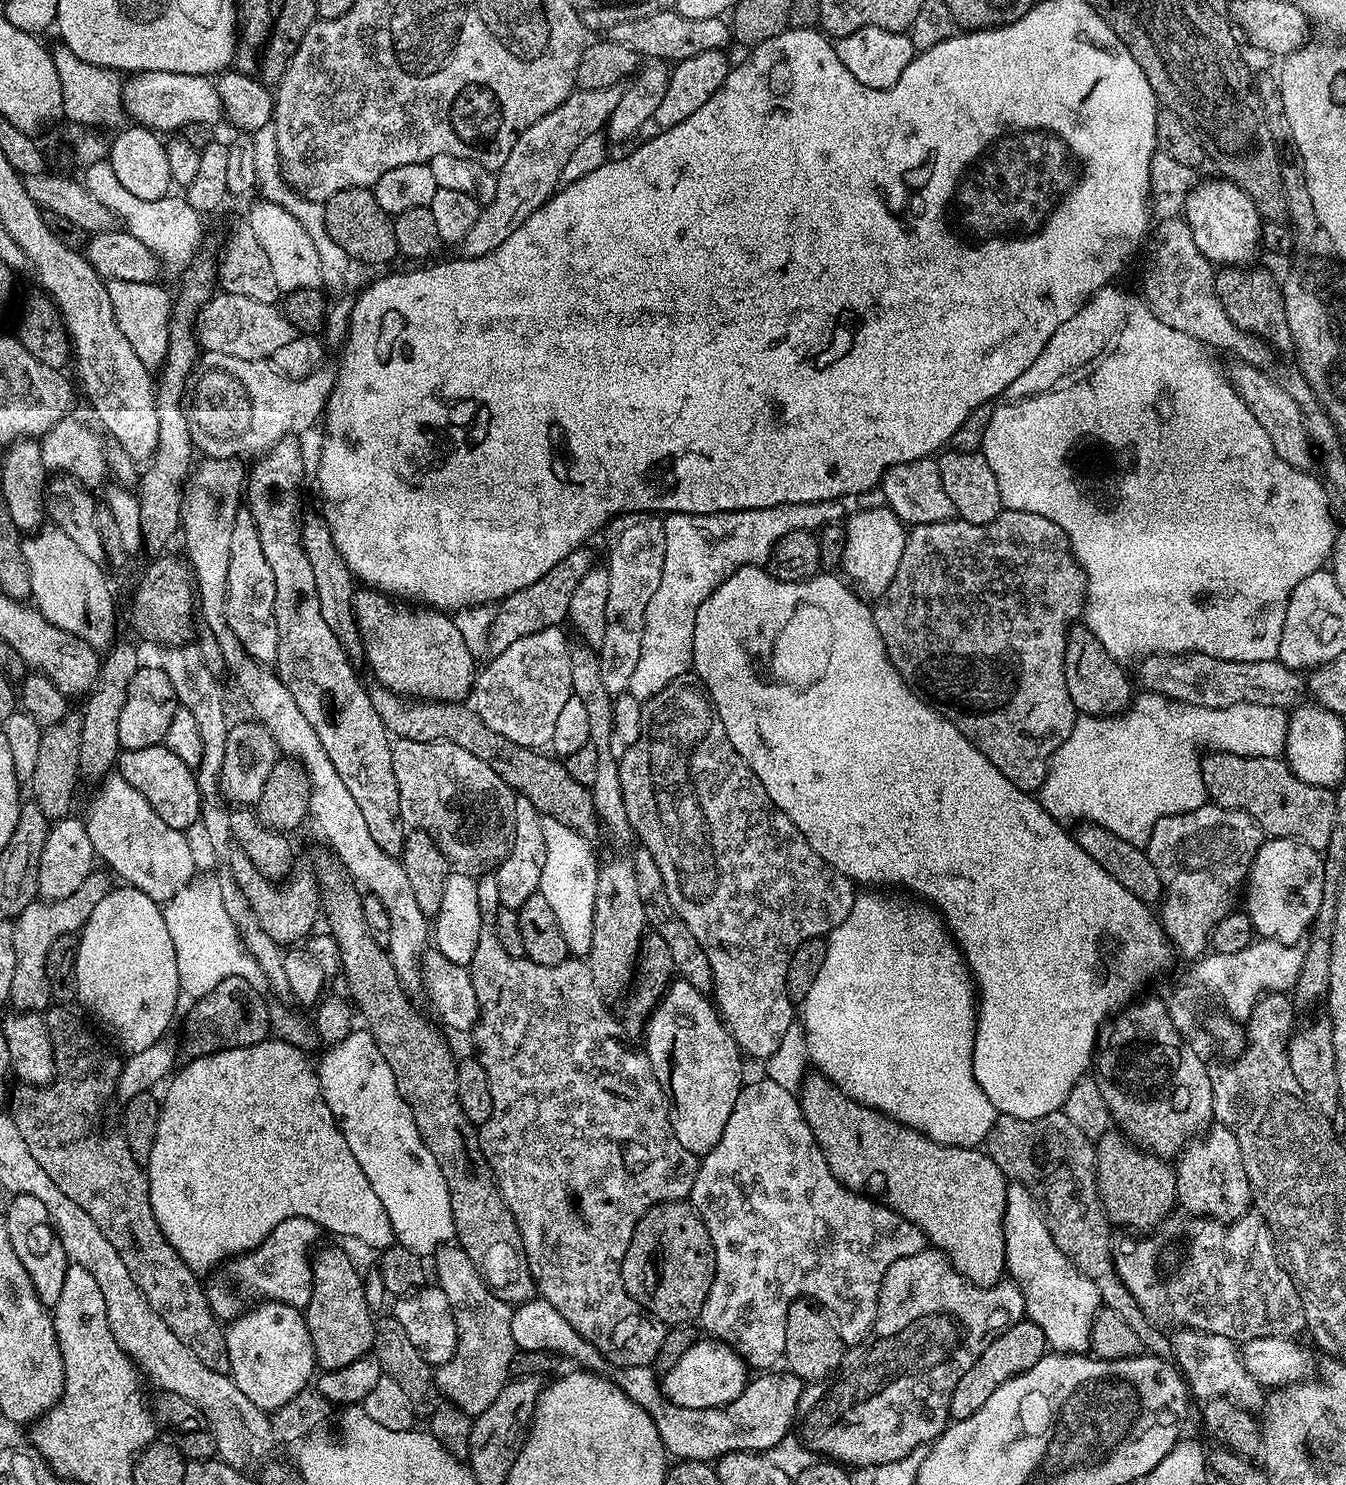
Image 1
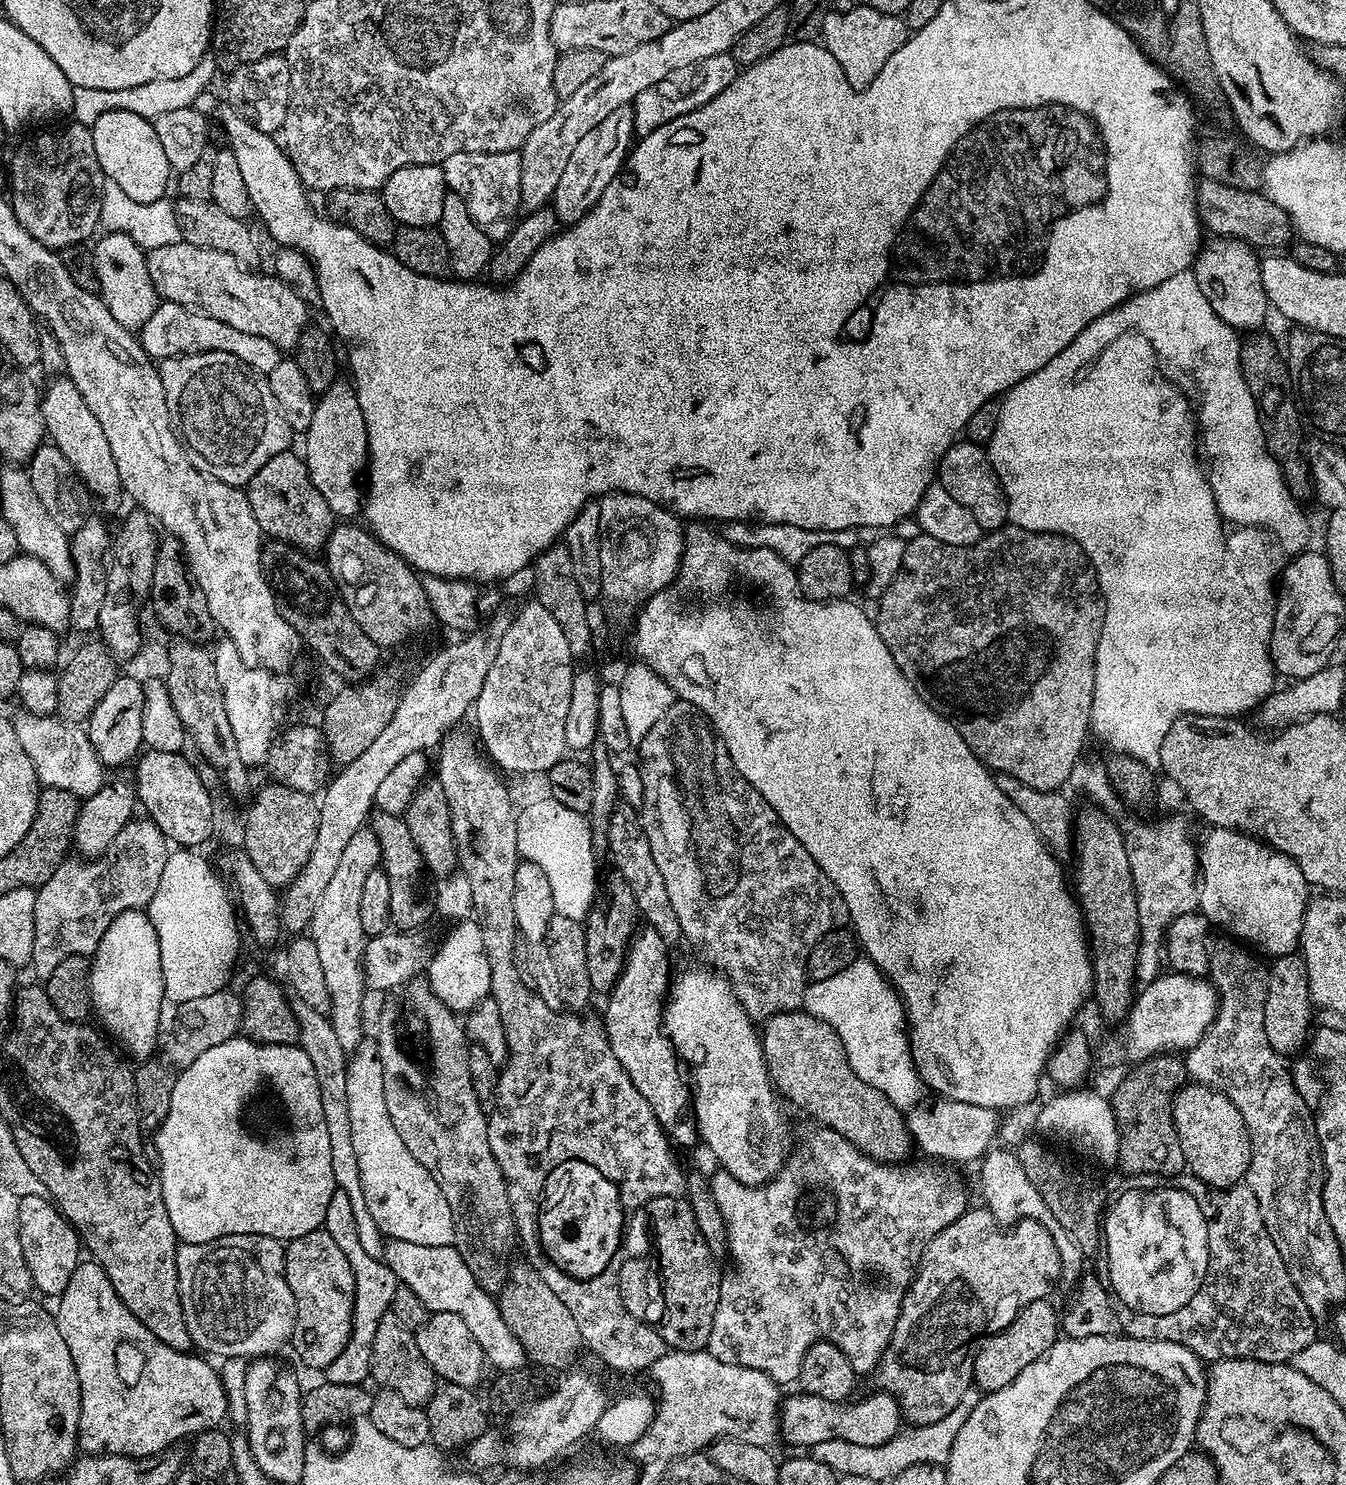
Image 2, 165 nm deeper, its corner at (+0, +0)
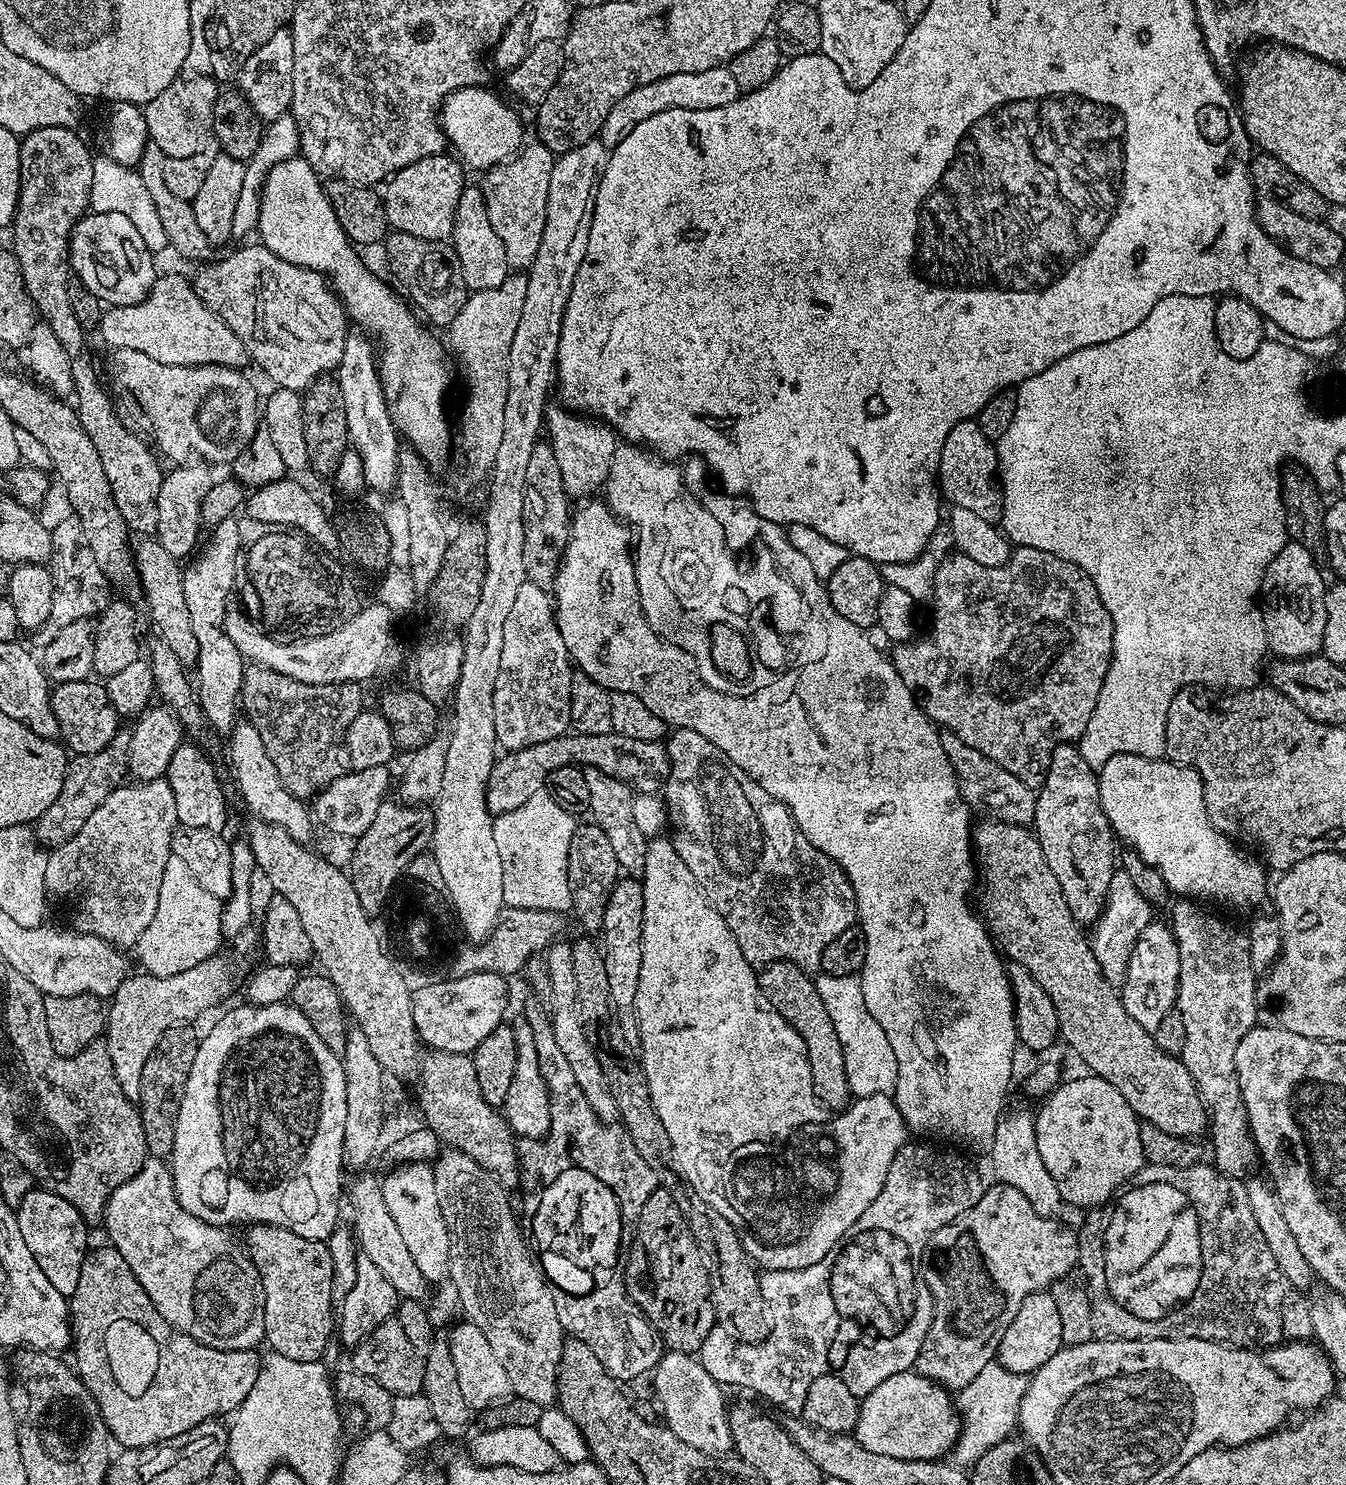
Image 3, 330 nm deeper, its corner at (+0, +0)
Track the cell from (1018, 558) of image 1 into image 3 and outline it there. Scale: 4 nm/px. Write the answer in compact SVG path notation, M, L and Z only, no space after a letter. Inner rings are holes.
M1013 547L1012 555L1005 562L1003 568L994 566L982 566L974 562L974 558L966 558L959 554L952 554L939 565L936 572L939 575L939 583L932 586L930 603L932 602L932 625L925 636L917 635L911 640L906 640L895 645L890 652L892 665L896 667L896 673L906 682L906 686L916 697L916 703L924 712L924 715L933 724L941 729L958 734L966 746L974 746L981 754L986 754L1002 770L1010 770L1014 778L1026 782L1032 789L1039 789L1040 783L1046 778L1050 766L1050 754L1059 744L1079 741L1080 735L1086 730L1090 722L1090 714L1094 714L1094 706L1098 706L1098 694L1102 694L1102 682L1108 673L1108 667L1112 661L1112 619L1094 586L1094 582L1074 562L1066 562L1054 554L1046 554L1042 550L1033 548Z

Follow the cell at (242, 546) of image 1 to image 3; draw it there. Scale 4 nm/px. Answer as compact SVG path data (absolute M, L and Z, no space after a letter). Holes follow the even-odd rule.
M244 718L235 723L232 731L226 736L228 741L228 760L232 763L232 776L236 779L236 788L244 799L244 804L253 813L255 819L265 824L273 824L286 834L301 842L308 842L314 829L314 820L304 809L305 803L292 796L282 786L282 778L278 778L278 770L274 770L274 762L270 762L270 754L266 754L266 745L262 743L262 734L253 726L251 720Z

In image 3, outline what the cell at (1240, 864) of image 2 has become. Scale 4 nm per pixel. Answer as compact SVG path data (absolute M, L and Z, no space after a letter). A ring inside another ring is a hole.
M1118 754L1111 756L1107 762L1104 763L1098 770L1100 778L1100 801L1102 802L1102 810L1106 814L1106 818L1110 822L1113 833L1121 841L1129 840L1128 844L1154 868L1161 872L1162 878L1165 879L1166 886L1172 894L1180 898L1195 898L1200 902L1208 902L1204 900L1213 900L1216 904L1225 904L1228 908L1256 908L1264 900L1264 895L1269 895L1270 880L1268 884L1269 873L1266 871L1265 865L1259 859L1253 858L1251 855L1243 856L1239 852L1241 849L1237 847L1233 841L1229 840L1227 836L1222 835L1219 830L1210 822L1210 818L1206 814L1206 802L1204 801L1204 783L1198 774L1198 770L1188 767L1187 764L1178 764L1174 760L1161 758L1155 760L1154 758L1146 758L1138 754Z

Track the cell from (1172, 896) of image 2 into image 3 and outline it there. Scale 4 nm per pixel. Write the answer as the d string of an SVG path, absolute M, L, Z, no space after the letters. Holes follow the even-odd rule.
M1117 870L1110 878L1110 890L1104 903L1104 913L1096 921L1090 932L1090 943L1094 958L1100 963L1102 974L1110 983L1120 986L1124 983L1127 967L1130 965L1130 954L1138 934L1154 920L1153 905L1138 892L1130 875ZM1093 931L1093 932L1092 932Z

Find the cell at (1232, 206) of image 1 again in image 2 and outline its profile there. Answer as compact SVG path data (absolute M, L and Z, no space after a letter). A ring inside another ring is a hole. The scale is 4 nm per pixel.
M1212 238L1209 244L1207 241L1201 247L1194 265L1198 287L1201 288L1202 294L1206 294L1206 302L1210 302L1214 314L1218 314L1222 322L1241 333L1263 329L1260 327L1263 326L1268 312L1270 313L1270 305L1262 286L1260 262L1261 257L1257 249L1247 240Z

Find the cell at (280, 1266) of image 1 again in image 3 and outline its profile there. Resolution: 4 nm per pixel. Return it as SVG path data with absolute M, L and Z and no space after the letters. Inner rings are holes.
M148 1156L144 1164L138 1170L138 1174L134 1174L126 1182L122 1182L110 1194L108 1205L104 1207L104 1215L102 1217L102 1225L108 1231L111 1247L118 1250L118 1254L122 1254L122 1258L126 1258L126 1266L130 1266L130 1270L134 1274L134 1278L138 1278L138 1282L142 1286L142 1290L146 1290L146 1294L150 1298L150 1302L154 1302L154 1306L158 1310L158 1314L162 1314L162 1318L166 1318L166 1322L170 1322L170 1326L174 1326L182 1334L186 1334L190 1338L194 1338L198 1342L202 1342L202 1346L210 1346L214 1350L222 1350L229 1352L230 1350L246 1350L247 1352L259 1349L259 1344L264 1340L264 1291L262 1290L262 1282L258 1270L254 1266L254 1262L248 1256L247 1251L231 1236L231 1231L225 1230L223 1227L214 1224L204 1224L198 1218L194 1218L185 1210L178 1202L176 1191L172 1185L171 1167L159 1156Z

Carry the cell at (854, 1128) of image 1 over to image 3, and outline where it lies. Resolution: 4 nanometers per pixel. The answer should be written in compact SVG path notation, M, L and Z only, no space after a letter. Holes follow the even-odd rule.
M779 960L773 964L763 965L759 969L760 990L769 1006L774 1008L806 1042L806 1054L810 1062L810 1078L814 1078L814 1094L820 1103L832 1110L843 1110L850 1103L850 1093L844 1059L842 1058L842 1042L838 1042L838 1030L834 1030L834 1022L830 1022L830 1014L826 1014L826 1002L816 989L815 979L803 972L789 960ZM832 1107L832 1108L831 1108Z

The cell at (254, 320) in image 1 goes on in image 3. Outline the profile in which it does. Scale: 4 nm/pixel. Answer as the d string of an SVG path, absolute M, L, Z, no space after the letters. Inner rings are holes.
M157 275L142 302L109 307L101 315L98 335L109 344L109 349L138 350L138 354L170 366L190 368L197 364L217 364L244 370L250 364L248 351L238 334L208 309L202 298L198 298L193 281L184 276Z

